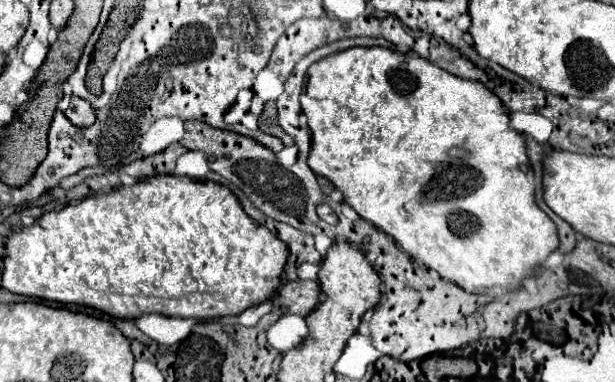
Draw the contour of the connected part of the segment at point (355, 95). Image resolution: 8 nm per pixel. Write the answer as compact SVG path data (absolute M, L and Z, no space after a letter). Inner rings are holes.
M352 47L348 51L328 55L308 69L308 83L306 89L302 89L300 105L302 105L302 113L308 117L308 127L312 133L308 167L316 175L326 177L336 189L340 189L344 195L344 203L348 203L362 219L370 221L380 231L388 233L404 249L404 253L408 253L414 261L426 265L428 269L438 271L438 275L444 281L454 283L468 293L484 293L494 287L520 289L522 281L528 275L532 275L534 269L538 269L548 259L548 255L560 247L558 229L554 221L536 205L534 199L536 183L534 183L534 171L526 155L526 137L520 135L516 129L512 129L510 117L504 111L502 101L482 83L456 77L416 55L402 55L398 51L382 49L382 47ZM454 147L464 149L468 155L464 159L454 161L448 153Z

